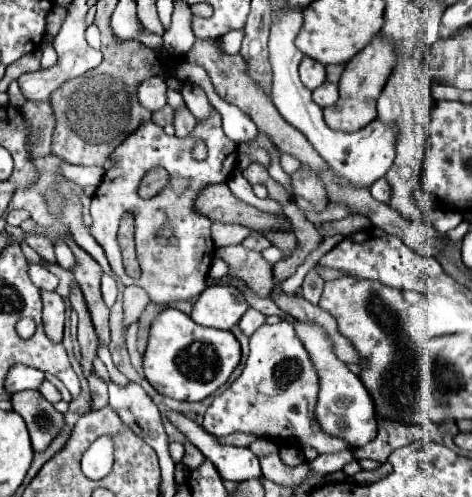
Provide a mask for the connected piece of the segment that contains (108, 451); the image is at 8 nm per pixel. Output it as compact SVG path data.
M102 435L84 453L82 471L84 475L88 475L88 479L104 479L108 471L112 471L112 463L114 463L112 439L108 439L108 435Z

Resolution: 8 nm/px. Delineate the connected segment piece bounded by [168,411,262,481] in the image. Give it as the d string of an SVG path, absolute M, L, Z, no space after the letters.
M170 411L168 419L184 433L188 439L202 451L202 455L214 463L222 479L232 481L246 481L246 479L258 479L262 477L260 463L256 455L246 447L232 447L232 445L220 445L212 435L208 435L198 423L192 419Z

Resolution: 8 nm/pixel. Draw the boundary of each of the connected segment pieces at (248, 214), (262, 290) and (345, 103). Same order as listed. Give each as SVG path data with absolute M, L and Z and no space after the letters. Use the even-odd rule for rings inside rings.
M226 183L204 187L194 203L196 211L208 217L212 223L238 223L248 225L254 231L272 231L272 229L290 229L286 221L276 215L258 211L252 205L242 203L232 195Z
M242 245L224 247L220 251L220 259L230 265L230 275L244 279L254 293L260 297L268 297L274 287L272 265L256 251L244 249Z
M382 33L374 35L370 45L366 45L360 53L354 55L352 61L346 63L346 69L340 77L340 99L332 107L324 109L324 121L328 123L328 127L340 131L358 131L374 121L376 101L394 71L396 59L396 45L392 43L392 39L384 37Z

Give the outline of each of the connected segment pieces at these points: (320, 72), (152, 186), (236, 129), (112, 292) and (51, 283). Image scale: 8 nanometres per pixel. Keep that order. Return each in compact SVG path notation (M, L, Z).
M304 57L300 63L300 79L310 91L314 91L326 81L326 69L322 63L316 63L314 59Z
M152 169L152 171L146 173L146 177L142 179L142 185L140 185L138 193L140 193L140 197L150 199L150 197L158 195L168 183L170 183L170 179L168 179L168 173L166 173L164 169Z
M206 89L206 95L210 99L210 103L214 105L216 111L220 111L222 115L222 125L224 125L224 133L228 139L240 143L240 141L248 141L252 137L256 137L258 129L256 123L252 123L252 119L248 115L244 115L238 107L232 107L230 103L226 103L224 99L220 99L214 91Z
M104 275L104 277L102 277L102 297L104 297L104 303L106 303L108 307L114 305L116 293L118 293L116 281L114 281L110 275Z
M28 261L28 277L32 279L32 283L38 289L44 289L44 291L54 291L56 285L58 285L58 277L52 275L46 267L42 267L40 263L34 263L34 261Z

